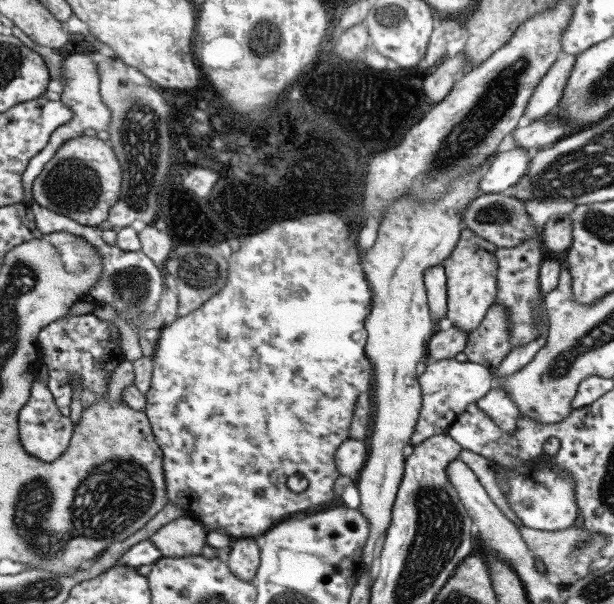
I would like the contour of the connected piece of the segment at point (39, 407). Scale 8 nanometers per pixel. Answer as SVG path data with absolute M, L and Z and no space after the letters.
M34 379L30 386L29 398L18 412L17 426L18 439L22 449L32 457L50 463L67 448L74 425L69 417L64 417L56 409L46 382Z

